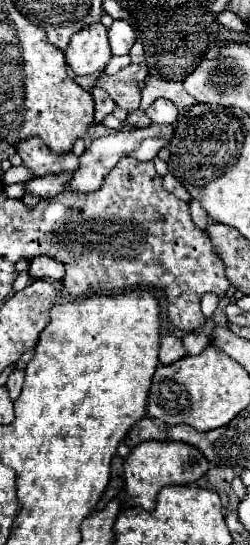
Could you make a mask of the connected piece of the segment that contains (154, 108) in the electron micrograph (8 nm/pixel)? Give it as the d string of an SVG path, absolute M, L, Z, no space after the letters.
M159 98L155 100L147 110L145 114L151 118L151 122L155 124L171 124L175 122L175 118L179 116L179 110L175 108L175 104L171 100L165 100L165 98Z

